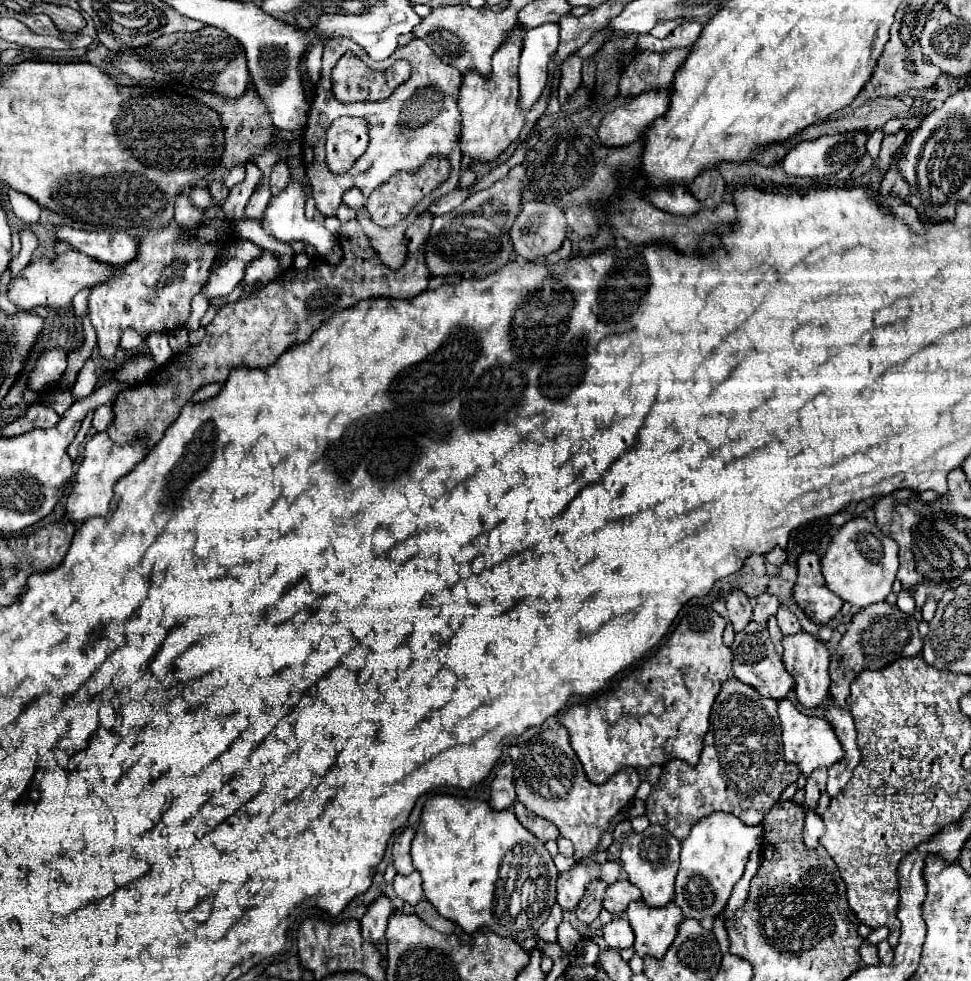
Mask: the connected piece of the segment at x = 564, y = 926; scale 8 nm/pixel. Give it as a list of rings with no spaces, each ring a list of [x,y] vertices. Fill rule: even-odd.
[[[561,922],[559,928],[557,928],[557,944],[567,952],[571,954],[575,950],[575,944],[581,940],[579,932],[569,924],[569,922]]]

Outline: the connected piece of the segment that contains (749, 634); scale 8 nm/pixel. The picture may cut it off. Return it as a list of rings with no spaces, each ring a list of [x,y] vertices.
[[[751,620],[743,632],[735,634],[735,640],[731,644],[731,652],[733,652],[735,678],[741,680],[743,684],[753,686],[761,696],[767,696],[773,700],[783,700],[795,688],[793,676],[785,670],[779,654],[773,648],[773,642],[769,638],[769,630],[759,626],[755,620]]]

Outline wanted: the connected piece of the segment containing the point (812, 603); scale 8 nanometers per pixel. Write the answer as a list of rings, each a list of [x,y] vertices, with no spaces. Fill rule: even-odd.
[[[803,552],[799,556],[797,560],[799,576],[793,588],[793,596],[813,622],[827,624],[841,610],[843,598],[833,594],[825,586],[819,560],[821,558],[815,552]]]

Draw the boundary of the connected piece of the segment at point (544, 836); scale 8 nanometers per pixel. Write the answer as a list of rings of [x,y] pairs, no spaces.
[[[519,800],[513,802],[513,812],[515,812],[515,816],[519,818],[519,822],[521,822],[529,832],[533,832],[541,842],[557,840],[557,838],[559,838],[559,830],[557,830],[549,820],[533,814],[533,812],[527,810]]]

